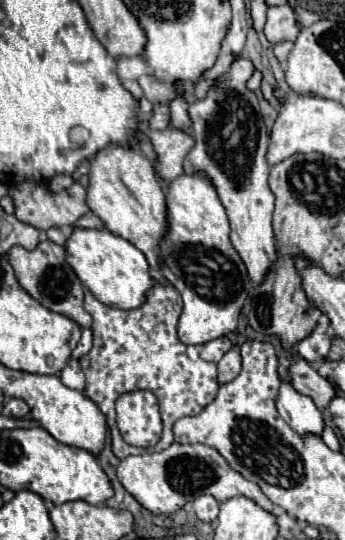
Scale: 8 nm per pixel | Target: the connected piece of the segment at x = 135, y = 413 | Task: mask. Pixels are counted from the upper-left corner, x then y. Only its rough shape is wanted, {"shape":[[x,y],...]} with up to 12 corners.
{"shape":[[152,391],[124,393],[116,401],[126,443],[154,447],[162,437]]}

